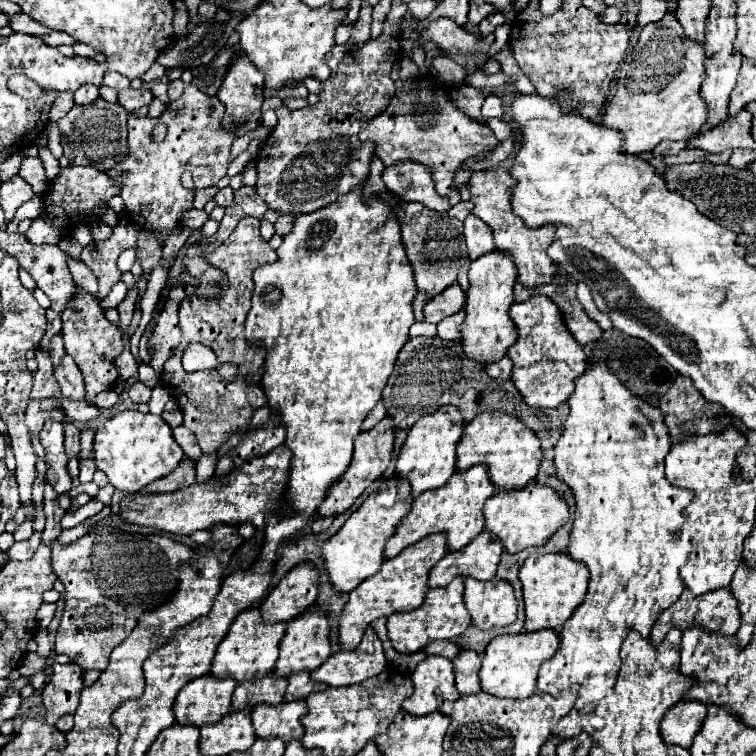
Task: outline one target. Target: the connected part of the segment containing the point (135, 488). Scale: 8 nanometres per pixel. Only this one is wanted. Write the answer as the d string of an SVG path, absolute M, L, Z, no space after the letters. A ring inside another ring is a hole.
M122 411L108 419L94 437L96 467L106 473L108 481L118 491L126 493L138 493L148 483L166 477L178 467L182 457L184 451L172 437L170 425L160 415L152 413L144 415L140 411Z

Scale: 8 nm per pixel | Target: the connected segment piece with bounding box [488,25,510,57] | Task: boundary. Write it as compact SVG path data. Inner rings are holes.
M502 25L502 27L498 27L498 29L494 31L494 37L496 37L496 41L494 41L492 51L488 53L488 57L494 57L496 53L502 51L504 45L508 45L508 41L510 41L510 25Z

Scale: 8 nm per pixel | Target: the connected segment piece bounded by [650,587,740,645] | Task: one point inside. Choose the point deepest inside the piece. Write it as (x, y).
(717, 612)

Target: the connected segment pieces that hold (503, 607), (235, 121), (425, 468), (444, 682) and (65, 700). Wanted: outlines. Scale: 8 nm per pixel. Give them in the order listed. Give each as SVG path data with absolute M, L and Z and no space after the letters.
M472 577L464 581L464 603L478 629L506 627L516 621L518 603L510 583L500 579L476 581Z
M244 55L236 57L224 77L224 83L218 91L218 99L224 103L226 107L226 115L222 119L222 129L234 133L236 137L244 137L246 133L254 131L260 127L260 115L254 115L260 111L262 101L264 101L264 73L260 73L260 69L252 67L252 61Z
M446 405L434 411L432 415L424 415L416 421L416 425L408 431L408 437L398 453L396 461L396 477L404 477L410 481L412 495L418 497L428 489L442 487L452 473L456 471L456 445L462 437L464 423L458 407Z
M428 655L422 663L418 663L412 673L414 693L402 703L402 709L410 715L422 717L438 707L438 697L446 701L460 699L460 693L454 685L454 669L452 661L440 655Z
M56 665L52 681L42 689L46 721L56 725L56 721L64 715L74 715L80 691L82 691L82 675L84 671L78 665Z

